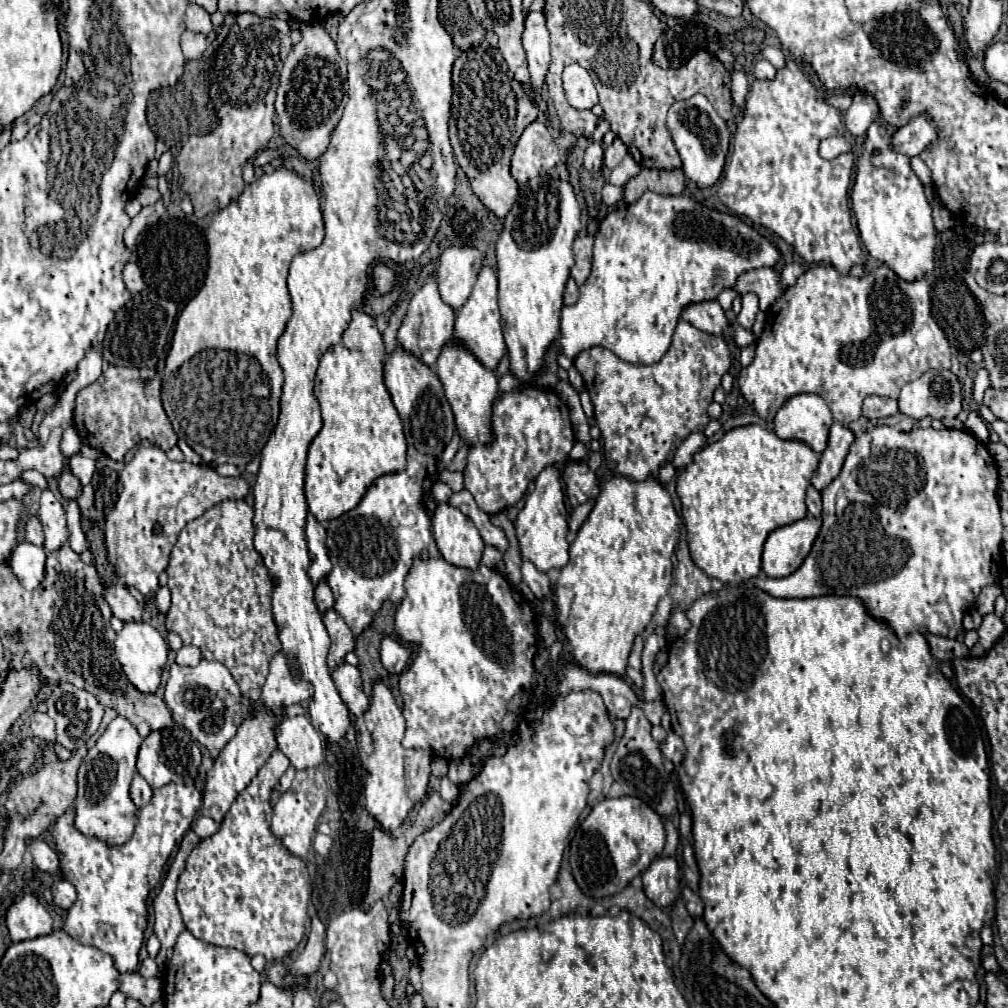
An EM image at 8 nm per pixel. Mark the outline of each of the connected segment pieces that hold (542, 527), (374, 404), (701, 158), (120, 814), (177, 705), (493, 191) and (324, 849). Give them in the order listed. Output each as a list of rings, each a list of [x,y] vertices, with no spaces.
[[[546,467],[534,481],[534,491],[526,497],[524,509],[518,513],[516,519],[516,537],[522,547],[522,557],[532,559],[540,571],[560,569],[568,563],[568,517],[570,511],[566,509],[564,501],[564,487],[562,487],[562,473],[558,467]]]
[[[352,309],[352,321],[342,335],[342,341],[330,347],[322,359],[316,373],[314,391],[320,401],[324,425],[320,433],[314,437],[308,449],[308,465],[306,465],[306,499],[309,512],[320,521],[328,523],[350,509],[354,509],[362,497],[366,495],[368,487],[382,475],[404,471],[406,467],[406,437],[402,429],[402,421],[398,411],[388,395],[384,385],[384,359],[386,349],[382,343],[382,335],[376,327],[374,317],[366,315],[362,309]]]
[[[694,95],[684,101],[676,101],[666,119],[668,133],[676,145],[676,151],[682,159],[682,173],[686,179],[694,181],[700,189],[712,187],[724,169],[724,161],[728,155],[728,143],[730,143],[730,131],[726,127],[726,121],[716,113],[712,103],[704,95]]]
[[[116,717],[82,759],[78,769],[78,795],[74,801],[74,827],[86,835],[108,843],[110,847],[124,845],[136,825],[136,805],[130,799],[130,783],[136,773],[136,755],[142,737],[124,717]]]
[[[202,659],[198,667],[170,667],[170,677],[164,691],[164,701],[174,717],[174,721],[190,731],[190,735],[210,751],[210,757],[216,759],[224,745],[236,735],[240,719],[244,719],[242,693],[230,675],[230,671],[218,663]]]
[[[488,45],[472,47],[454,63],[454,97],[450,119],[450,141],[458,165],[470,179],[478,199],[500,219],[508,215],[518,199],[518,183],[510,175],[510,159],[514,147],[532,121],[540,117],[540,109],[516,81],[498,49]]]
[[[316,833],[316,837],[314,837],[314,851],[316,851],[318,855],[328,855],[330,847],[332,847],[332,837]]]

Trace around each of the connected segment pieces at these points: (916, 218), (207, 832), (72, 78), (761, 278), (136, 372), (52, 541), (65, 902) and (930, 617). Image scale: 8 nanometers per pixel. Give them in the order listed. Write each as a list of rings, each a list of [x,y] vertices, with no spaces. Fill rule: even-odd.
[[[880,123],[870,125],[868,135],[864,139],[864,151],[858,157],[858,173],[856,173],[856,181],[852,189],[852,209],[858,221],[860,239],[864,247],[868,249],[868,253],[876,261],[888,265],[900,279],[916,281],[916,279],[922,279],[926,273],[934,271],[934,247],[936,247],[938,231],[932,223],[932,209],[924,197],[924,187],[920,179],[914,175],[914,171],[910,169],[910,159],[906,155],[892,151],[892,147],[888,147],[890,137],[892,133]],[[876,149],[880,151],[878,155],[874,155]]]
[[[200,815],[198,819],[196,819],[196,823],[194,823],[194,827],[192,827],[192,831],[200,837],[200,839],[206,839],[206,837],[210,837],[210,835],[214,835],[216,831],[218,831],[218,823],[214,821],[214,819],[210,819],[210,817],[204,817],[204,815]]]
[[[70,49],[70,55],[68,55],[68,65],[66,65],[66,85],[74,85],[80,81],[80,77],[86,73],[84,69],[84,63],[80,59],[80,55]]]
[[[752,269],[752,271],[746,271],[736,279],[736,285],[732,289],[736,293],[740,293],[740,295],[754,291],[760,297],[762,311],[766,311],[782,295],[782,287],[780,287],[776,269]]]
[[[108,365],[102,375],[76,397],[74,425],[82,441],[100,449],[114,461],[122,461],[124,455],[142,439],[148,439],[162,451],[172,449],[178,441],[162,409],[160,375],[152,369]]]
[[[44,489],[40,497],[40,521],[44,525],[46,551],[58,551],[62,545],[68,543],[68,525],[66,525],[66,513],[60,503],[60,499],[50,491]]]
[[[58,879],[54,885],[52,885],[52,895],[54,895],[54,905],[60,907],[60,909],[70,909],[76,901],[76,889],[72,883],[64,881],[64,879]]]
[[[880,425],[872,431],[862,433],[860,437],[856,437],[856,441],[852,443],[848,457],[844,461],[844,467],[840,471],[840,475],[822,491],[822,499],[824,501],[834,501],[836,511],[834,515],[824,515],[822,517],[822,529],[812,545],[812,551],[808,553],[808,557],[804,559],[804,563],[800,565],[798,571],[794,571],[788,577],[782,579],[768,579],[768,577],[752,577],[748,579],[748,583],[752,587],[762,589],[764,593],[772,595],[772,597],[780,597],[780,599],[806,599],[806,597],[820,597],[820,595],[848,595],[848,597],[856,597],[864,603],[866,611],[886,623],[892,631],[920,631],[922,635],[926,633],[934,633],[940,637],[948,637],[948,639],[956,639],[962,633],[962,617],[964,611],[970,609],[976,603],[978,593],[982,591],[982,587],[996,583],[1000,569],[1002,569],[1002,523],[1000,523],[1000,505],[996,501],[996,489],[998,489],[998,467],[994,457],[988,453],[986,445],[976,439],[974,435],[970,435],[968,431],[962,429],[942,429],[942,431],[934,431],[932,427],[928,429],[914,429],[910,433],[898,431],[894,427],[888,425]],[[888,451],[912,451],[912,455],[916,455],[916,459],[920,459],[920,467],[924,467],[924,487],[920,487],[920,491],[916,491],[916,495],[912,495],[912,499],[904,499],[904,503],[900,503],[900,507],[888,507],[888,503],[884,503],[884,499],[876,499],[876,495],[872,495],[872,491],[864,491],[864,495],[860,495],[860,487],[864,487],[864,483],[860,483],[860,471],[864,471],[864,463],[868,463],[868,459],[876,459],[876,455],[888,455]]]

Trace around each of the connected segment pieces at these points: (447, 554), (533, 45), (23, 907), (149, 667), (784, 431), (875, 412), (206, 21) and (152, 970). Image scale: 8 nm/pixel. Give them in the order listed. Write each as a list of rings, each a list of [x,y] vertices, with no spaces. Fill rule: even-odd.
[[[438,505],[432,519],[432,533],[440,557],[456,567],[478,569],[484,541],[474,523],[452,505]]]
[[[530,11],[528,19],[524,21],[522,43],[528,55],[528,69],[532,79],[530,83],[534,89],[542,89],[546,85],[546,73],[550,67],[550,41],[542,13]]]
[[[24,893],[10,905],[6,925],[14,943],[52,933],[52,917],[32,893]]]
[[[146,621],[142,623],[124,623],[124,629],[116,635],[114,643],[116,657],[128,677],[128,681],[140,691],[140,693],[156,693],[160,687],[160,675],[166,665],[166,653],[168,653],[168,643],[162,639],[162,635]]]
[[[796,395],[778,411],[774,431],[780,439],[800,439],[818,455],[828,445],[828,431],[834,423],[830,407],[820,395]]]
[[[866,397],[864,405],[862,405],[862,415],[870,419],[878,419],[878,417],[886,417],[886,415],[894,415],[898,413],[896,409],[896,401],[894,399],[886,399],[886,397]]]
[[[190,5],[186,9],[186,29],[194,31],[194,33],[208,35],[212,31],[210,13],[204,7],[200,7],[200,5]]]
[[[146,957],[146,959],[140,963],[138,973],[144,975],[144,977],[156,977],[156,975],[158,975],[158,965],[154,963],[152,957]]]

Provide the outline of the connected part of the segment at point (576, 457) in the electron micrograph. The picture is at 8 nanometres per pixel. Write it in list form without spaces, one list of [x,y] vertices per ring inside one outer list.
[[[576,441],[568,455],[568,461],[584,461],[586,457],[588,457],[588,447],[582,441]]]

